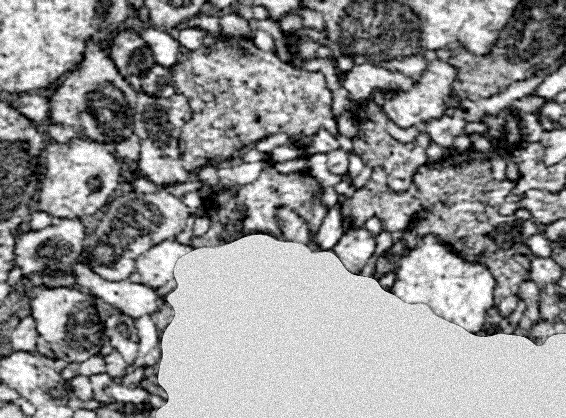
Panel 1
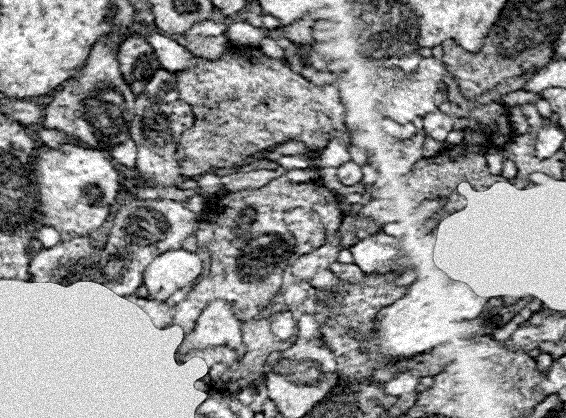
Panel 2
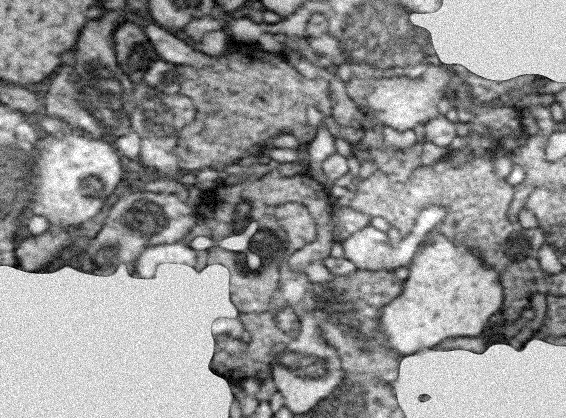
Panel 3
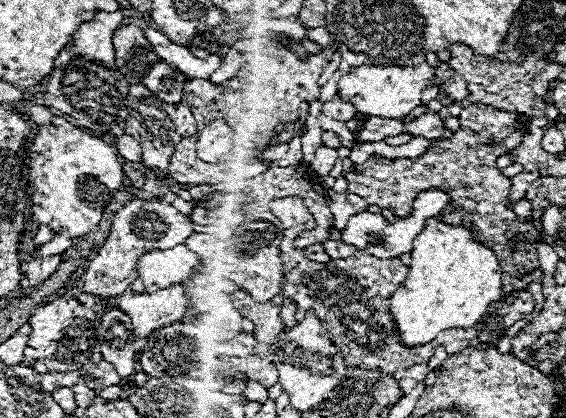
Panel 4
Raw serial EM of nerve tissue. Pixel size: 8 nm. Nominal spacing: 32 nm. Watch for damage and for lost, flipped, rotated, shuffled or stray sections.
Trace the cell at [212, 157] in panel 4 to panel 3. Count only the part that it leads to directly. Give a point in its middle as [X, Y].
[215, 125]

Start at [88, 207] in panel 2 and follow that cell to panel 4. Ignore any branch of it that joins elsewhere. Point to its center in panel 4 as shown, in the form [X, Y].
[71, 172]

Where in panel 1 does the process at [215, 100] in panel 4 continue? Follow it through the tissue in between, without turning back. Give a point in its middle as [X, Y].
[239, 93]

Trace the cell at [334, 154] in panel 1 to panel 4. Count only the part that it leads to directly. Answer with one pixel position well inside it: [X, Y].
[324, 160]

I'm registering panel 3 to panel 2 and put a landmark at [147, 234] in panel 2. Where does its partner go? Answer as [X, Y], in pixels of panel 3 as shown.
[142, 226]

